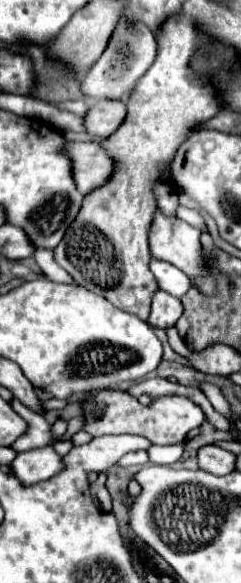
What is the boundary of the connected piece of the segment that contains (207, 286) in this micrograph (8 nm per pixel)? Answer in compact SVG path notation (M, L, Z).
M160 209L154 211L154 219L152 219L152 229L150 229L150 251L156 259L164 259L172 265L176 265L180 271L184 271L190 281L206 295L212 295L214 293L214 277L212 273L204 267L204 261L202 261L202 255L200 255L200 235L202 231L188 225L186 221L178 219L178 217L166 217Z

